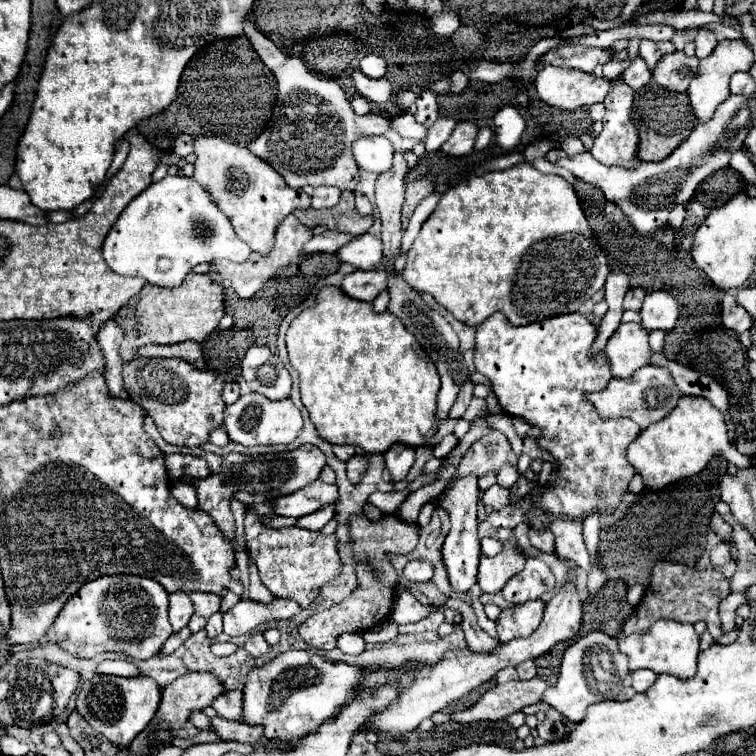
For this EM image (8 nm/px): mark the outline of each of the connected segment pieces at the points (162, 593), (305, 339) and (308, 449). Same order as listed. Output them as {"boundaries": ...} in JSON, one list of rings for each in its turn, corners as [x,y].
{"boundaries":[[[[101,576],[83,584],[55,618],[55,642],[77,658],[93,658],[101,652],[121,652],[147,660],[163,648],[173,628],[167,618],[169,594],[159,582],[141,576]]],[[[331,286],[331,288],[323,288],[313,306],[309,306],[307,310],[303,310],[289,326],[287,330],[287,352],[289,352],[289,362],[291,366],[297,370],[299,374],[299,386],[301,386],[301,402],[303,406],[309,410],[311,422],[315,424],[319,436],[331,444],[351,444],[351,446],[359,446],[363,448],[367,454],[383,454],[387,452],[393,444],[401,442],[405,446],[411,448],[421,448],[427,446],[427,442],[431,440],[431,436],[437,432],[437,392],[441,388],[439,382],[439,374],[435,364],[431,362],[431,358],[425,354],[425,350],[419,346],[419,342],[415,340],[415,336],[411,332],[405,330],[405,326],[401,324],[401,320],[397,320],[391,312],[383,312],[383,314],[375,314],[371,304],[363,304],[359,300],[351,300],[347,294],[343,294],[339,288]]],[[[305,444],[297,450],[291,450],[283,456],[277,454],[273,458],[273,454],[265,454],[265,456],[245,456],[245,454],[227,454],[223,458],[223,464],[219,468],[219,472],[213,472],[211,476],[203,478],[203,480],[191,480],[193,486],[197,488],[197,496],[199,496],[199,508],[203,508],[205,512],[209,512],[215,520],[215,524],[221,528],[221,532],[231,538],[233,544],[237,544],[235,538],[235,522],[233,522],[233,514],[229,510],[231,498],[237,492],[249,492],[249,494],[259,494],[265,500],[273,500],[279,496],[287,496],[293,494],[295,490],[307,486],[309,482],[317,480],[321,470],[325,466],[325,456],[319,448]]]]}

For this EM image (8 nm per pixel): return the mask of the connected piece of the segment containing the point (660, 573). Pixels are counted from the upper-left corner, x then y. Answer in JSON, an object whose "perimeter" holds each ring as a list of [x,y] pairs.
{"perimeter":[[[659,562],[653,568],[651,584],[647,586],[641,602],[635,606],[631,618],[625,622],[623,634],[635,634],[651,628],[657,620],[675,620],[675,622],[695,624],[703,620],[707,624],[709,634],[713,640],[721,636],[721,622],[719,622],[719,602],[729,594],[729,580],[723,572],[715,568],[689,568],[679,562]]]}

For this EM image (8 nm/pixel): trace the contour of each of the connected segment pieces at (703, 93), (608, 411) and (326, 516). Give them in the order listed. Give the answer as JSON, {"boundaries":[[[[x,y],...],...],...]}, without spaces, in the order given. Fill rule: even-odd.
{"boundaries":[[[[723,40],[723,42],[717,44],[717,48],[707,58],[703,58],[699,62],[699,72],[691,80],[689,90],[687,90],[691,106],[693,106],[699,122],[707,122],[713,116],[715,108],[729,98],[729,94],[731,94],[729,92],[729,78],[735,72],[749,72],[753,62],[755,62],[753,50],[745,40]]],[[[649,364],[649,366],[639,368],[639,370],[637,370],[633,376],[629,376],[629,378],[613,378],[605,390],[587,394],[587,400],[593,402],[593,406],[597,408],[599,416],[601,416],[603,420],[625,416],[625,418],[635,420],[639,426],[647,428],[649,424],[659,422],[659,420],[663,420],[665,416],[669,416],[669,412],[677,406],[677,400],[679,400],[681,396],[683,396],[683,394],[681,394],[681,390],[675,386],[671,372],[669,372],[667,368],[663,368],[663,366]]],[[[325,506],[313,514],[307,514],[307,516],[301,516],[297,520],[295,526],[301,526],[301,528],[307,528],[307,530],[321,530],[333,516],[333,506]]]]}

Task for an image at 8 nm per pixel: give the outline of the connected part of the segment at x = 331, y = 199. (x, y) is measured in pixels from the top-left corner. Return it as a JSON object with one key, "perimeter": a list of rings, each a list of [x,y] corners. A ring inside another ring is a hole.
{"perimeter":[[[315,188],[311,196],[311,208],[321,210],[321,208],[331,208],[339,202],[339,188]]]}

